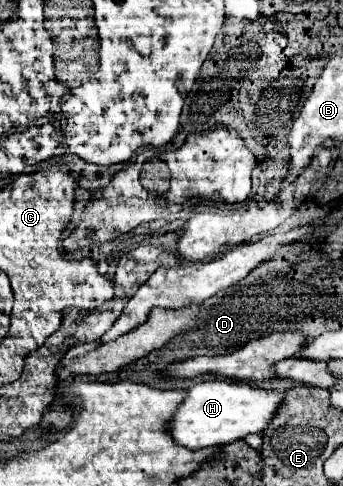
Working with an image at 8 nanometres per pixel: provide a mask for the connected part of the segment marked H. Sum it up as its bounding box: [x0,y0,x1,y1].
[168,381,284,451]

